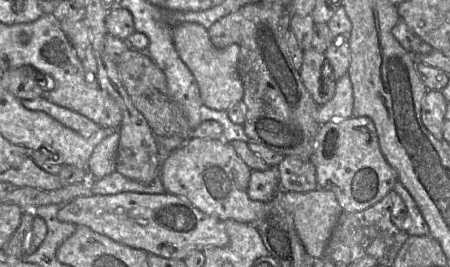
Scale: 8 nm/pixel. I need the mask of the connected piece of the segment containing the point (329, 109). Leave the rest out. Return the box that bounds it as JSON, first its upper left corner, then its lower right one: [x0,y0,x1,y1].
[317,73,353,126]

